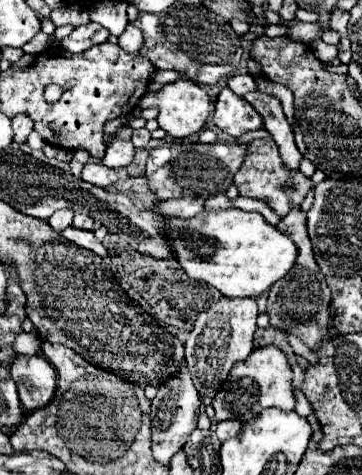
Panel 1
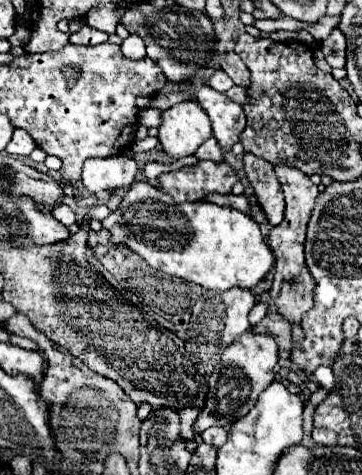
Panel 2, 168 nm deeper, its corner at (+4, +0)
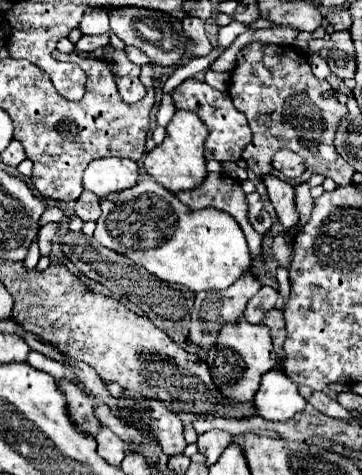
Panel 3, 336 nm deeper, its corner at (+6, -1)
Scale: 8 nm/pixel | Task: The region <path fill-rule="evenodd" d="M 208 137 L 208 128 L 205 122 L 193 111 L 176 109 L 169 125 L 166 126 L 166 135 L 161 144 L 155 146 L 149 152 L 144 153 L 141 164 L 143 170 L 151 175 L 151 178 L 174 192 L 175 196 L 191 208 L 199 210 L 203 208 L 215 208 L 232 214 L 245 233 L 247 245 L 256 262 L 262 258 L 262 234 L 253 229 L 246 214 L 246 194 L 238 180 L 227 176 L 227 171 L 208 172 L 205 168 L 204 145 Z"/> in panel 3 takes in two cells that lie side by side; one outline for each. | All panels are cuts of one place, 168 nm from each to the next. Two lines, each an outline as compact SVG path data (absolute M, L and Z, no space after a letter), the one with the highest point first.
M176 109L169 125L166 126L164 140L149 152L144 153L140 162L143 165L143 170L170 192L195 188L208 174L204 158L204 145L207 137L208 128L195 112Z
M227 171L208 172L205 179L190 190L178 190L175 196L191 208L215 208L232 214L245 233L247 245L256 262L262 258L262 234L253 229L246 214L246 194L238 180L227 176Z

